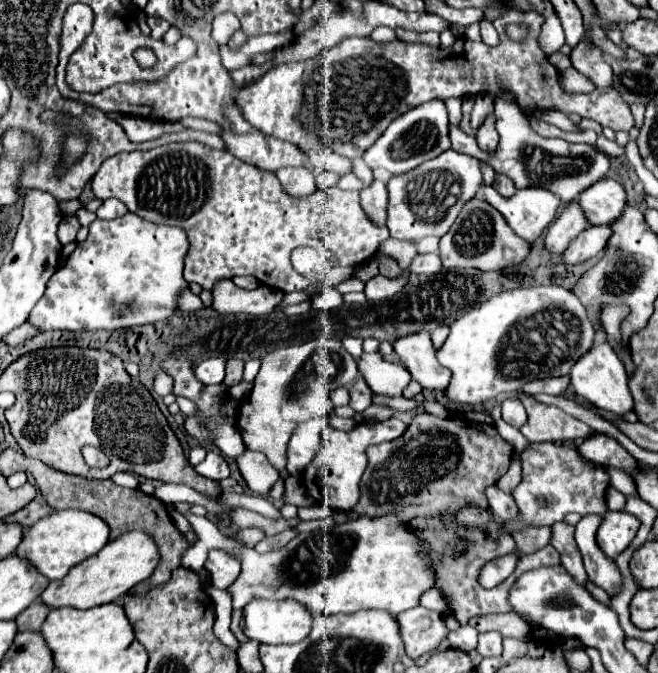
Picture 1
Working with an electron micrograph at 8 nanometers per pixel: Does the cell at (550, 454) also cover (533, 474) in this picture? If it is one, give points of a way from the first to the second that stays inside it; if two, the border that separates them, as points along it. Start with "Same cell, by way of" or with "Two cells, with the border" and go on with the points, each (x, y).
Same cell, by way of (546, 475)

